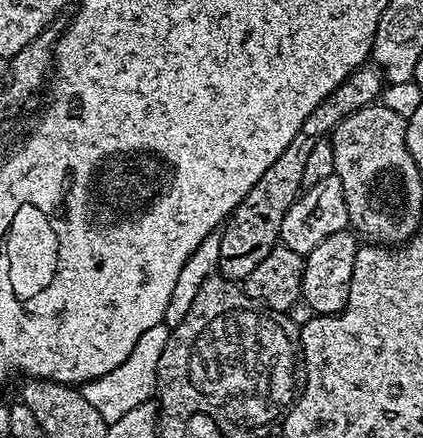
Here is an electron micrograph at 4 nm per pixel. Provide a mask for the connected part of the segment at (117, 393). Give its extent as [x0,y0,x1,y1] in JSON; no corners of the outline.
[80,324,170,422]

